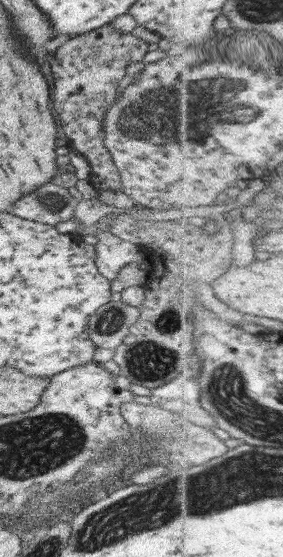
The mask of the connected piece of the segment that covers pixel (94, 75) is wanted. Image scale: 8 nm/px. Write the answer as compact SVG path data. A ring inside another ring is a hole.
M105 24L64 41L49 62L54 83L53 111L57 113L59 129L67 137L69 148L78 151L87 161L91 173L89 179L97 185L97 189L107 189L107 185L111 187L110 183L120 179L109 152L102 144L102 119L106 107L120 96L125 66L146 60L156 52L157 46L149 35L125 35Z

